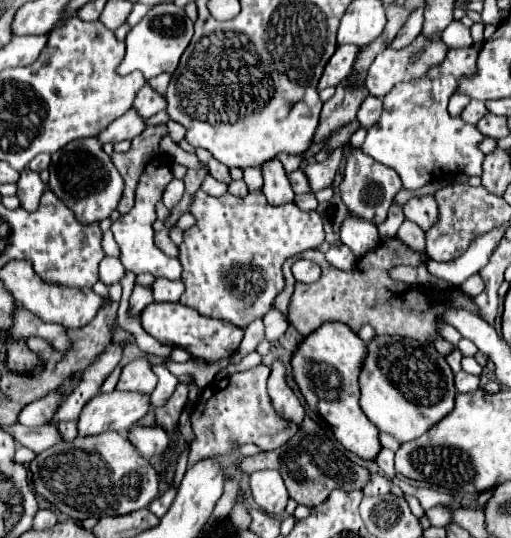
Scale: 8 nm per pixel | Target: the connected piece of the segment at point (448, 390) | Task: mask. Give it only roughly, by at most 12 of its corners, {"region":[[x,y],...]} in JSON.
{"region":[[374,336],[360,408],[398,442],[454,408],[432,344]]}

